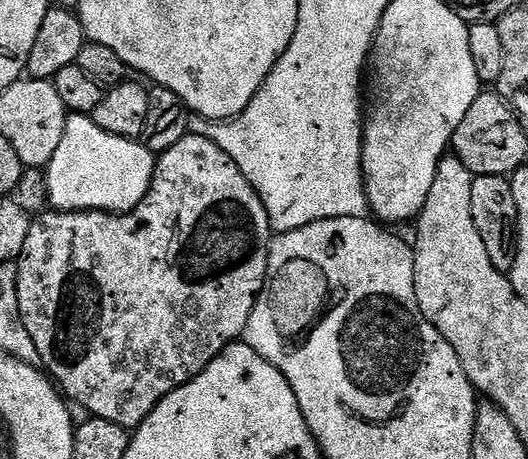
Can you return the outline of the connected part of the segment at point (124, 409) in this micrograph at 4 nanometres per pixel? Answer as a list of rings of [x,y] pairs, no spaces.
[[[188,132],[184,138],[177,140],[177,144],[173,144],[173,148],[169,148],[158,155],[155,164],[155,175],[151,181],[149,192],[141,200],[141,204],[137,204],[132,210],[121,214],[113,214],[105,210],[69,210],[64,212],[52,209],[50,211],[51,214],[47,213],[43,212],[31,218],[31,227],[29,228],[28,238],[25,240],[25,248],[19,253],[17,259],[19,268],[19,275],[17,276],[17,300],[19,301],[21,320],[25,324],[25,328],[29,328],[29,336],[33,336],[33,344],[37,344],[37,352],[39,353],[39,361],[42,369],[54,379],[58,389],[70,401],[76,402],[77,404],[85,404],[85,408],[89,408],[92,418],[100,418],[103,423],[111,422],[123,432],[134,431],[151,415],[153,408],[157,408],[157,404],[161,400],[165,400],[165,396],[172,394],[178,386],[184,386],[186,382],[192,382],[225,347],[231,345],[233,342],[240,341],[246,335],[249,316],[257,304],[259,293],[263,290],[263,285],[267,279],[267,269],[269,268],[269,252],[271,251],[273,231],[269,216],[265,212],[265,204],[261,204],[261,200],[257,196],[255,189],[251,187],[249,180],[245,180],[241,168],[237,168],[237,164],[233,164],[233,160],[229,160],[229,156],[225,152],[221,152],[221,148],[217,148],[217,144],[213,144],[213,140],[209,140],[200,134]]]

